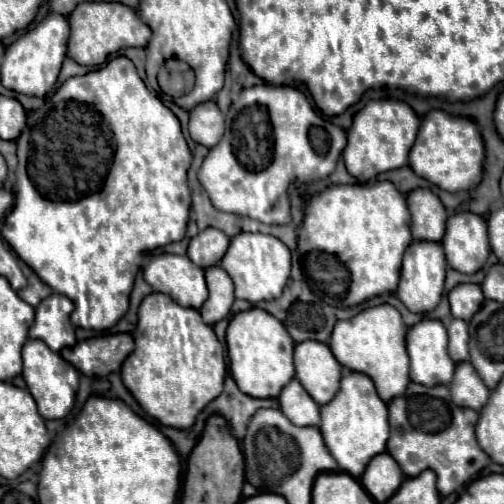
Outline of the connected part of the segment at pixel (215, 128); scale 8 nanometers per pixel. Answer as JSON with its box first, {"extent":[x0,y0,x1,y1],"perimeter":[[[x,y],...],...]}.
{"extent":[189,101,225,147],"perimeter":[[[205,101],[203,105],[197,105],[191,109],[189,119],[189,135],[195,143],[205,147],[215,147],[225,131],[225,119],[215,101]]]}

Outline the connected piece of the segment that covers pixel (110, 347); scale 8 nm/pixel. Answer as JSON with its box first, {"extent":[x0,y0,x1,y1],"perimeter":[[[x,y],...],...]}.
{"extent":[61,333,133,377],"perimeter":[[[129,333],[101,335],[67,347],[61,351],[65,361],[71,361],[87,377],[105,377],[121,369],[121,363],[131,355],[133,337]]]}

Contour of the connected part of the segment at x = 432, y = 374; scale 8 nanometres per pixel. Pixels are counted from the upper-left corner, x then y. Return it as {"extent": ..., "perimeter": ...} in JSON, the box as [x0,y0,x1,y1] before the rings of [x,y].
{"extent":[407,321,455,385],"perimeter":[[[421,321],[407,331],[409,377],[421,385],[447,385],[455,363],[447,353],[447,331],[441,321]]]}

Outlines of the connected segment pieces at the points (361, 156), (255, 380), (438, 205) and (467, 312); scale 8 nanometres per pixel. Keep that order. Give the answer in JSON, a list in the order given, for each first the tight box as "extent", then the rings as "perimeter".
[{"extent":[343,99,419,183],"perimeter":[[[395,99],[369,101],[353,119],[351,129],[347,131],[347,147],[343,151],[343,161],[347,171],[361,183],[377,177],[379,173],[393,171],[407,165],[407,153],[417,137],[419,117],[415,111]]]},{"extent":[227,309,295,399],"perimeter":[[[249,309],[237,313],[233,315],[227,327],[229,369],[239,389],[249,397],[259,397],[259,399],[279,397],[283,385],[287,385],[287,381],[291,381],[295,375],[293,349],[295,343],[291,341],[283,323],[263,309]]]},{"extent":[407,189,447,241],"perimeter":[[[415,189],[407,195],[411,211],[411,233],[417,241],[441,241],[447,211],[431,189]]]},{"extent":[449,285,485,321],"perimeter":[[[457,285],[451,293],[449,293],[449,303],[451,303],[451,313],[455,319],[463,319],[463,321],[471,321],[471,317],[479,311],[479,305],[483,305],[485,297],[479,285]]]}]

